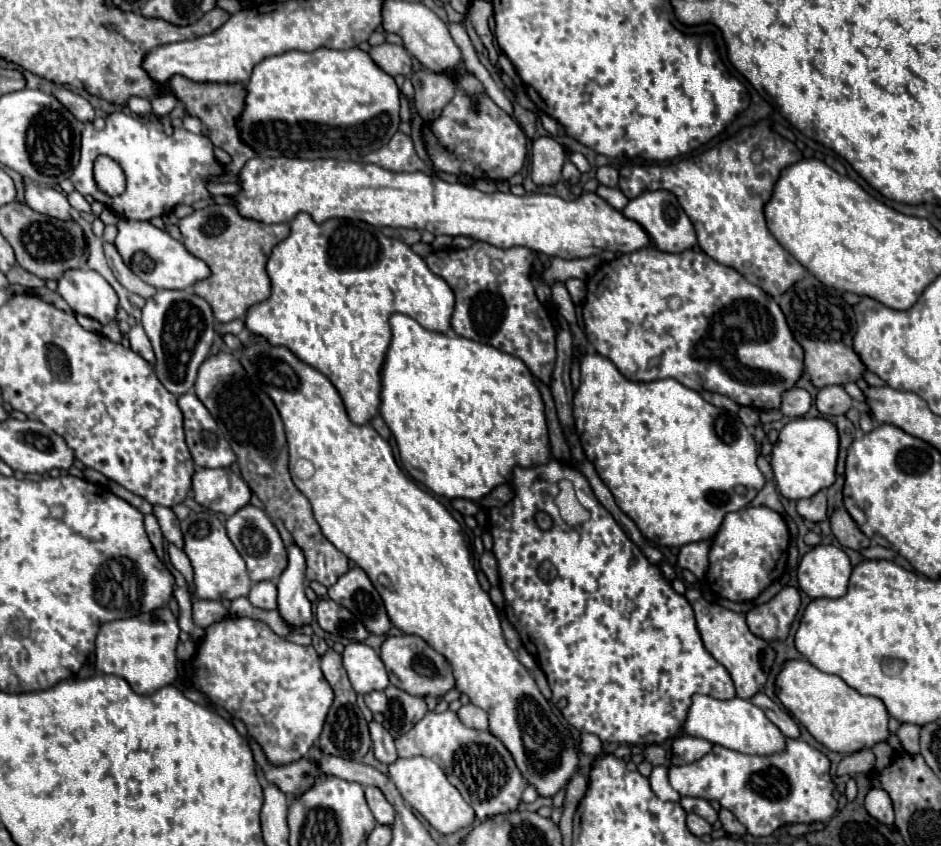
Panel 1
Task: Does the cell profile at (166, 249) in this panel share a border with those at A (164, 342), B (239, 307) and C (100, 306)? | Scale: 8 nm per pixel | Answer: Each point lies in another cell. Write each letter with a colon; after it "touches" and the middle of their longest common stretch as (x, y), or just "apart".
A: touches (174, 289)
B: touches (198, 259)
C: apart

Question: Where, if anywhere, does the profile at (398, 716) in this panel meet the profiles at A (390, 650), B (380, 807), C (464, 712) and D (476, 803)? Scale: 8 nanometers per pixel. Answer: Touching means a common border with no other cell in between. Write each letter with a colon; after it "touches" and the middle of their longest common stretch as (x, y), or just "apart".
A: touches (406, 691)
B: apart
C: apart
D: touches (411, 727)

